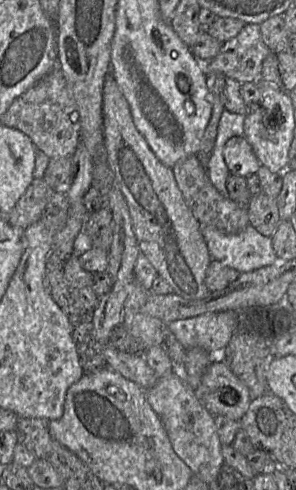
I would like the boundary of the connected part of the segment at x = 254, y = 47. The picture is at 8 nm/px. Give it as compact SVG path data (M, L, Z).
M246 24L237 36L223 43L219 53L204 65L209 74L223 74L241 84L256 82L260 80L263 62L270 53L262 39L260 25Z

